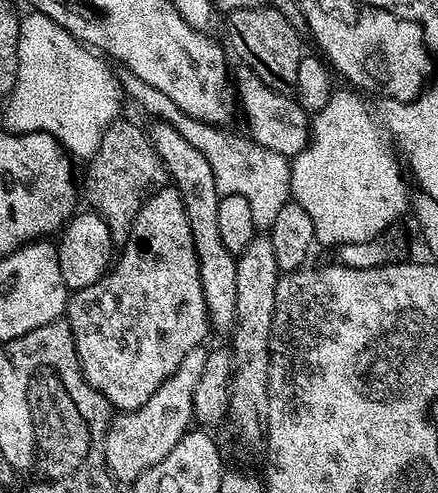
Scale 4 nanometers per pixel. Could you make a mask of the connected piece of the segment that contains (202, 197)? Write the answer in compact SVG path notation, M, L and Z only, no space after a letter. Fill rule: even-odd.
M160 121L154 122L153 125L153 128L151 126L148 128L148 137L163 161L172 186L177 187L183 197L183 209L187 213L187 225L191 225L191 241L195 241L195 257L199 261L199 285L203 287L203 297L207 305L210 328L217 330L218 327L219 330L228 332L235 321L237 256L229 252L227 245L223 245L223 240L221 240L219 234L219 201L222 196L217 192L215 175L211 173L211 165L207 159L193 145L188 144L177 129Z

